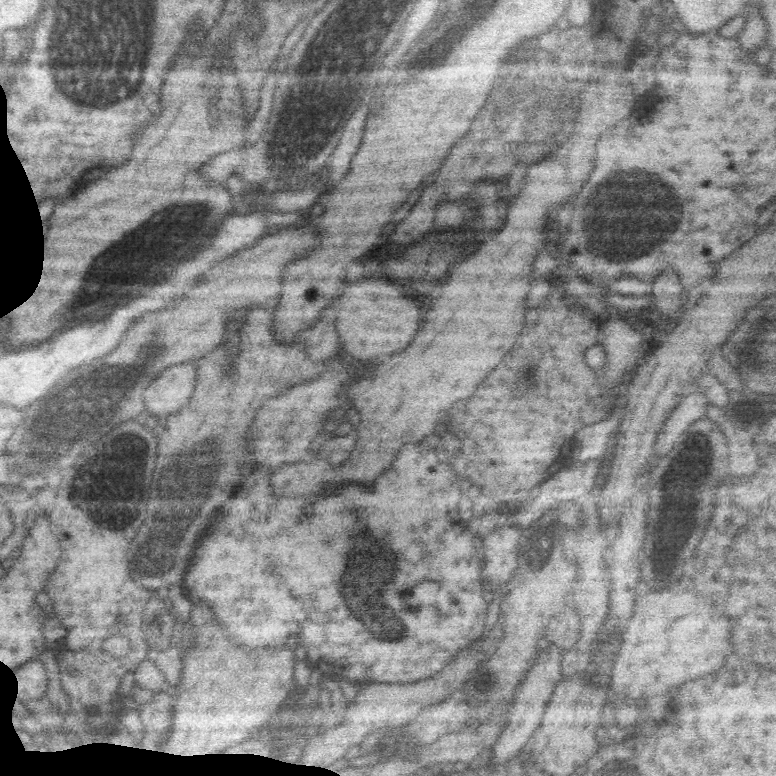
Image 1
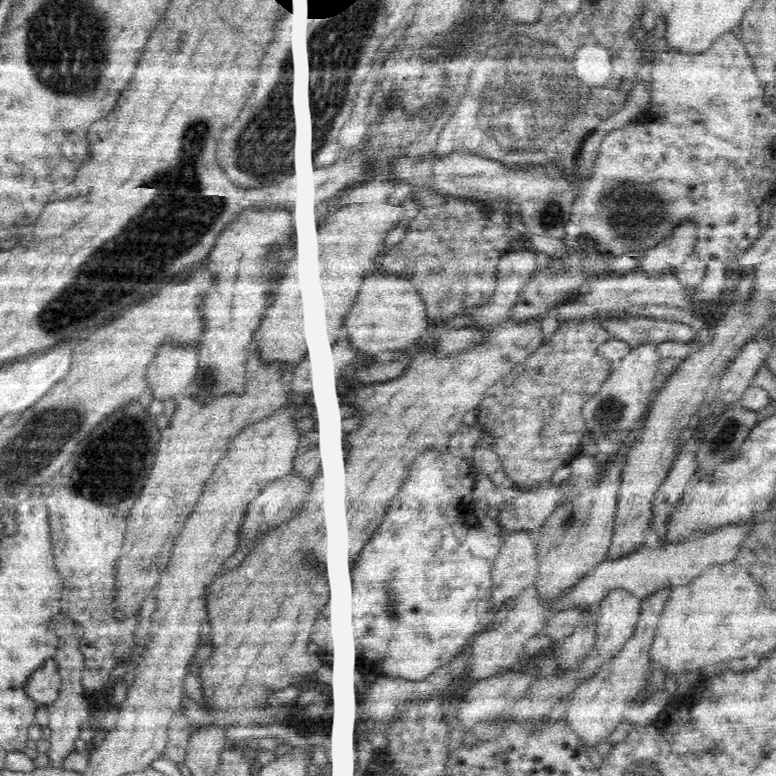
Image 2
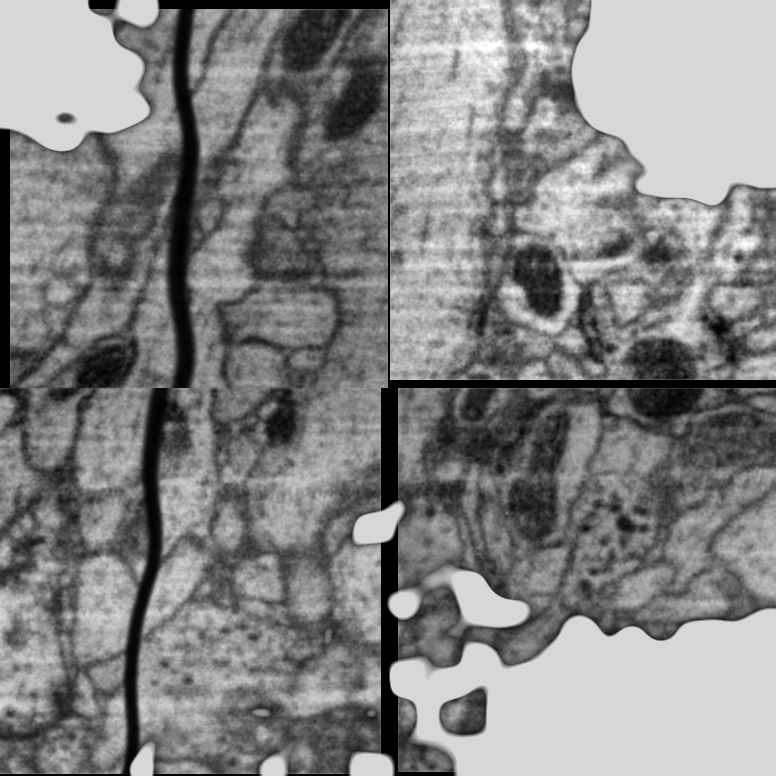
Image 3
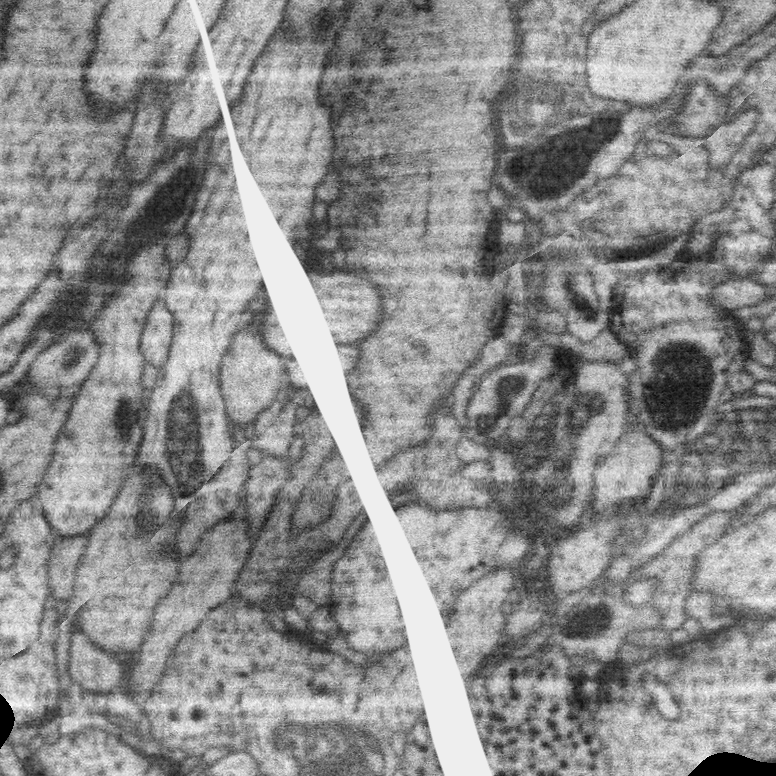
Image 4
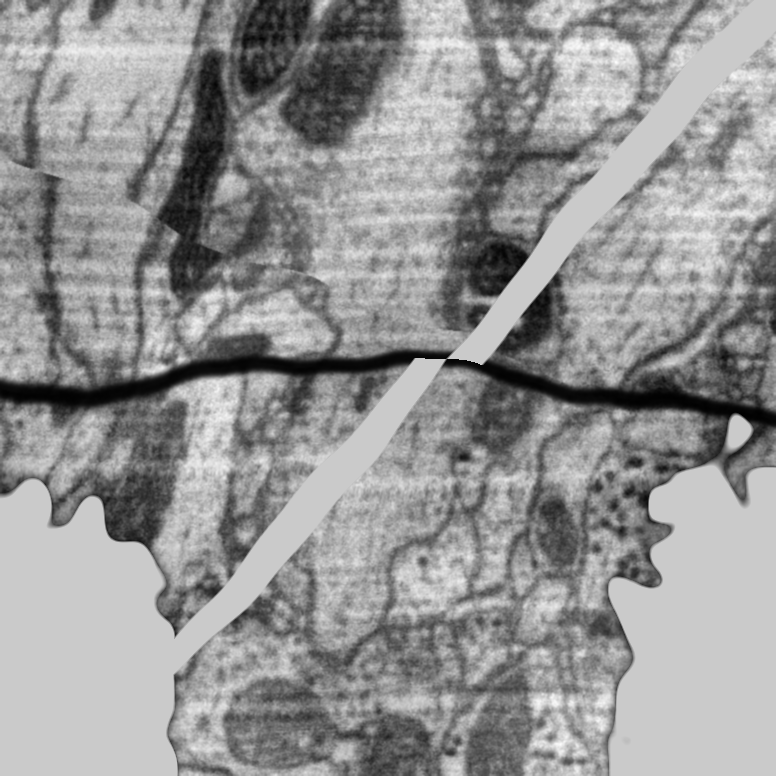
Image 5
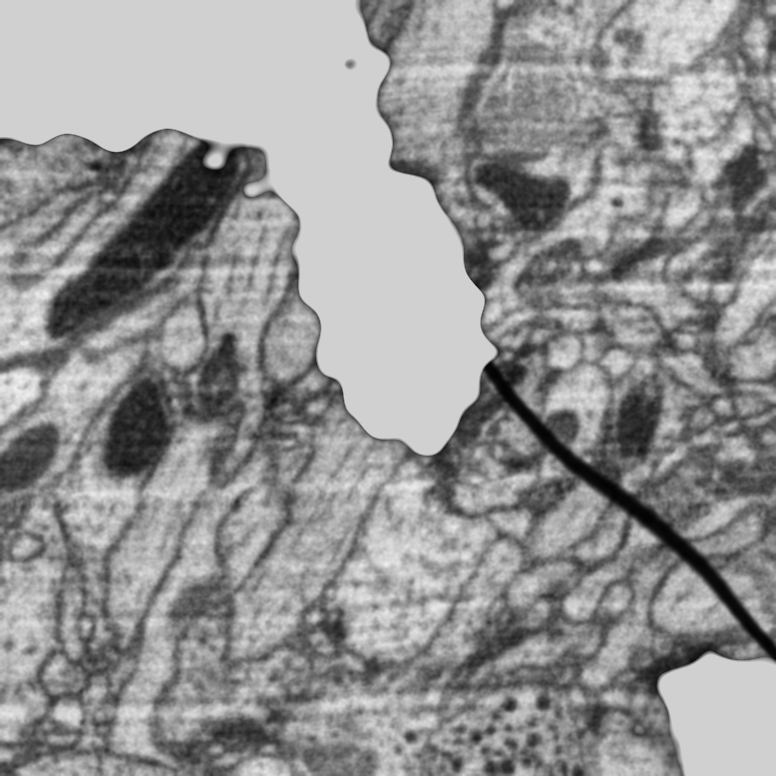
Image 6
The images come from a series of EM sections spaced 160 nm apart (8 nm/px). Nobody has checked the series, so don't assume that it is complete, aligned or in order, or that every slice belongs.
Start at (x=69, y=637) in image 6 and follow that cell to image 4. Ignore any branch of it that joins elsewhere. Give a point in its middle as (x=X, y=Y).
(x=69, y=552)

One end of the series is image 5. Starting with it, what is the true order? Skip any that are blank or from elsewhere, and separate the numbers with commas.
5, 3, 4, 6, 2, 1

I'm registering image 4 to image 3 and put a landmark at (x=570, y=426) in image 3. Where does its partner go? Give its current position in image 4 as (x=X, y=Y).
(x=586, y=420)

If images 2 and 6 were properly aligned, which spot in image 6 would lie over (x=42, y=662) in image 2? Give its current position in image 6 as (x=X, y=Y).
(x=42, y=659)

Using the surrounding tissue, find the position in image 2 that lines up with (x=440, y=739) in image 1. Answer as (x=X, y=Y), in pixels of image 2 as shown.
(x=463, y=739)

